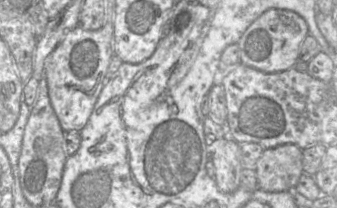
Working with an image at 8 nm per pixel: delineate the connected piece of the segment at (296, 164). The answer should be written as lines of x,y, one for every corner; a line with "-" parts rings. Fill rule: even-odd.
295,144
264,149
256,167
258,186
268,192
293,191
303,173
303,150

